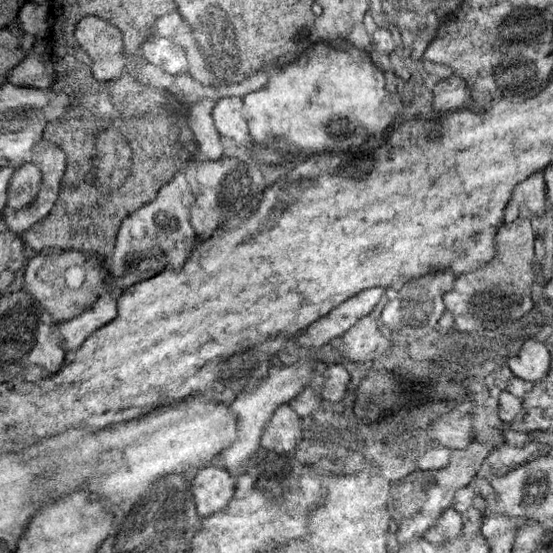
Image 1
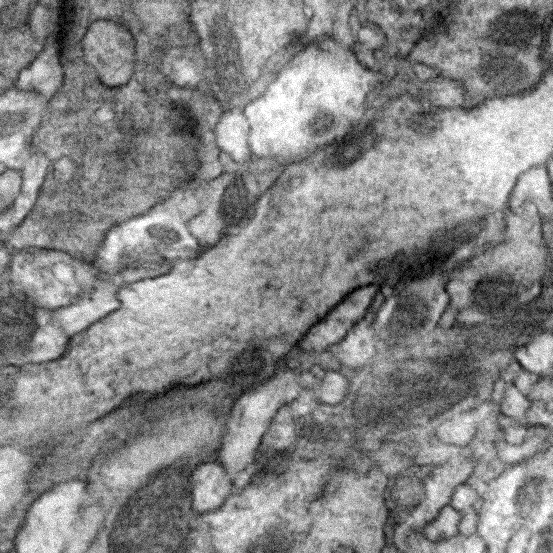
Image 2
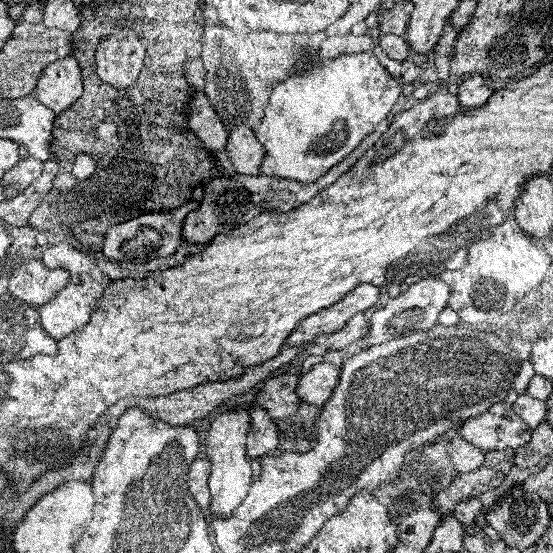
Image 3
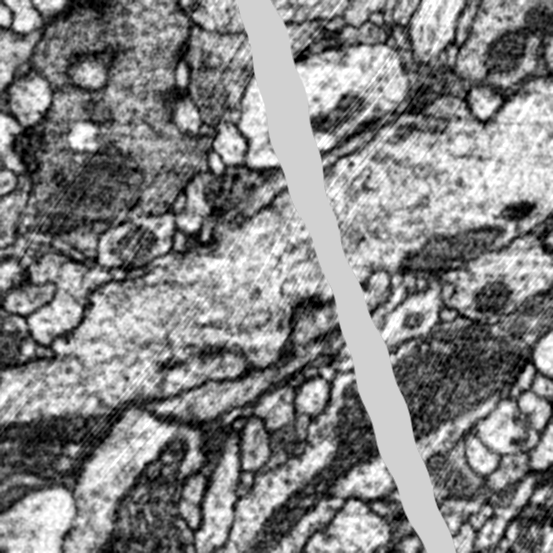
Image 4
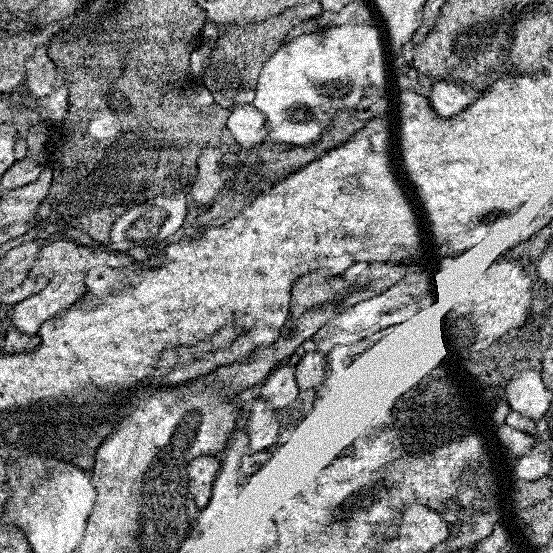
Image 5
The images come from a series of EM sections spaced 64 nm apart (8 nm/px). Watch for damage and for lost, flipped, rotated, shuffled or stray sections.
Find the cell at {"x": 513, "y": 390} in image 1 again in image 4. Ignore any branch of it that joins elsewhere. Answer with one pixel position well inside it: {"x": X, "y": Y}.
{"x": 544, "y": 386}

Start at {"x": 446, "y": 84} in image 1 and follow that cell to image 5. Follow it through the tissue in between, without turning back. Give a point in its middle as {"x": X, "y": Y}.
{"x": 449, "y": 97}

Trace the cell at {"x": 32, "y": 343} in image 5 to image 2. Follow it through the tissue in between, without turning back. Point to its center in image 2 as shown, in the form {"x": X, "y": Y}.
{"x": 23, "y": 331}

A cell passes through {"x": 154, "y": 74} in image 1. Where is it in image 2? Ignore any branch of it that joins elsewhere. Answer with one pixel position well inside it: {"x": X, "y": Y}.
{"x": 178, "y": 95}

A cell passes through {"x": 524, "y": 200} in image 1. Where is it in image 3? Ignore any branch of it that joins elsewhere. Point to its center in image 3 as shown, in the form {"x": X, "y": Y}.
{"x": 536, "y": 212}

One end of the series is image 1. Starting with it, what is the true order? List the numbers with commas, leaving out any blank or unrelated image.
1, 2, 3, 4, 5

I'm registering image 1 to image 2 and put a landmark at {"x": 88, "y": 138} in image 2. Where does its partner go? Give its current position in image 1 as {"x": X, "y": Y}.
{"x": 95, "y": 129}

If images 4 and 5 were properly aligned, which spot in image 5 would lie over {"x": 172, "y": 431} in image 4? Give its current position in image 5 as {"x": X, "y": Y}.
{"x": 183, "y": 416}

